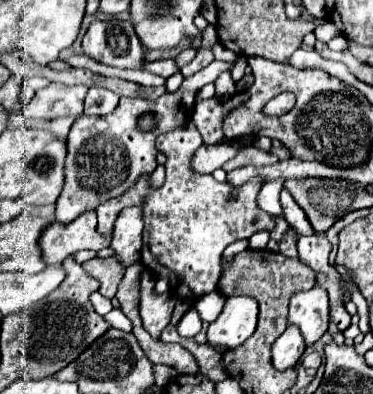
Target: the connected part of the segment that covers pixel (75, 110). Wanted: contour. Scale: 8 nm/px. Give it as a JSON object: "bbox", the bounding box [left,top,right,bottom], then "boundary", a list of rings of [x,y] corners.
{"bbox":[26,83,86,119],"boundary":[[[50,83],[44,89],[38,89],[34,99],[26,105],[30,119],[56,119],[62,115],[80,115],[84,109],[86,85],[62,85]]]}

